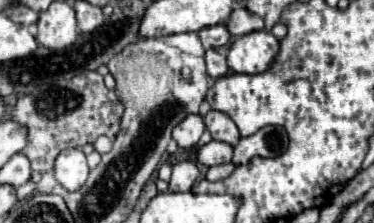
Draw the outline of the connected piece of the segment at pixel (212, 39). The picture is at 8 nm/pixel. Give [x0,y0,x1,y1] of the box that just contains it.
[198,25,230,49]

